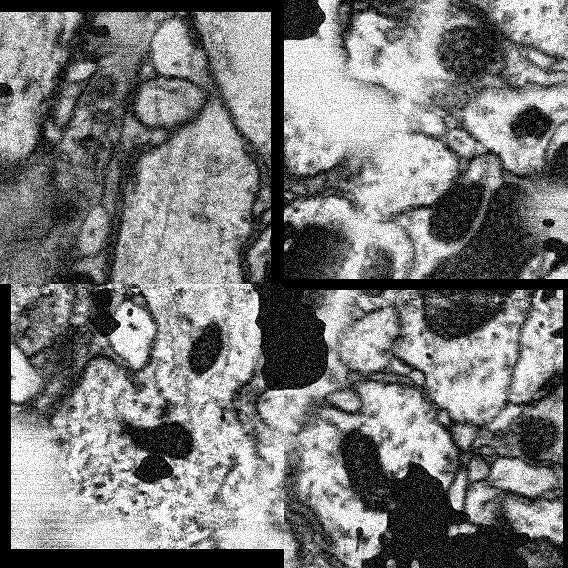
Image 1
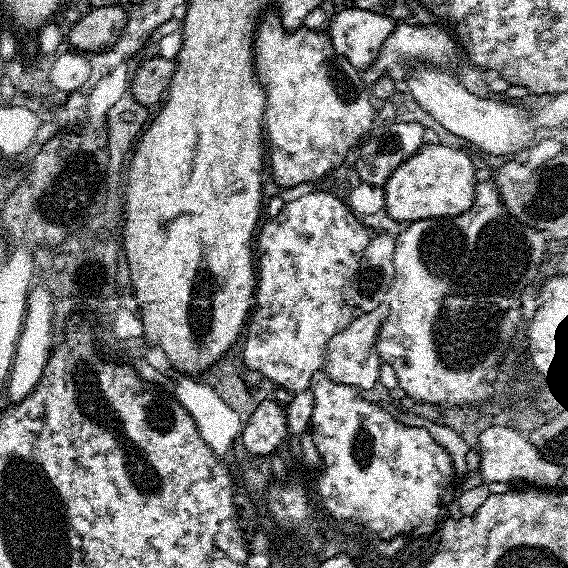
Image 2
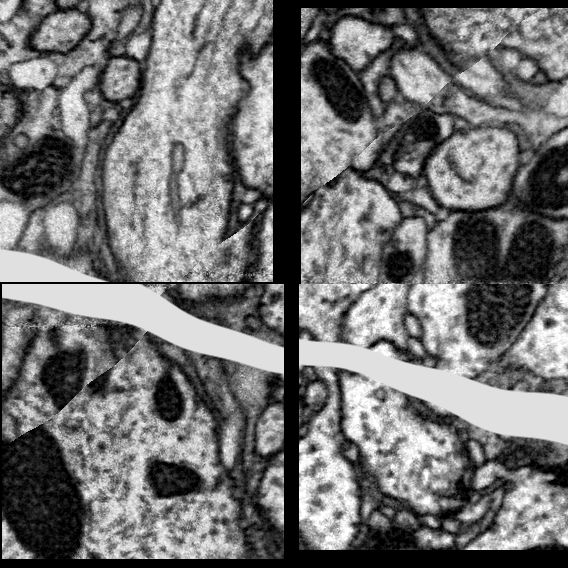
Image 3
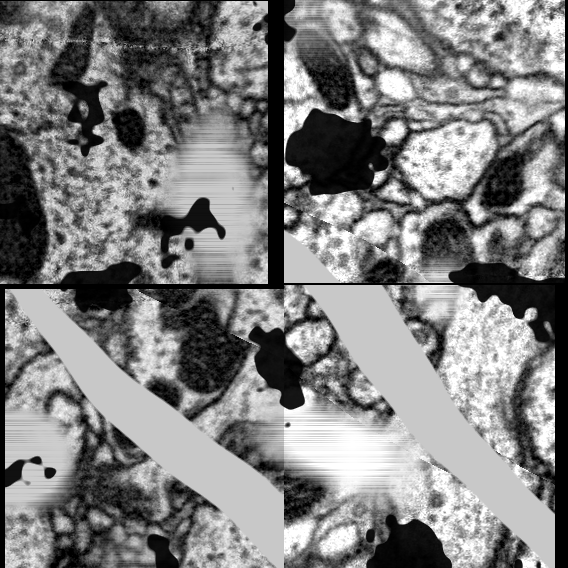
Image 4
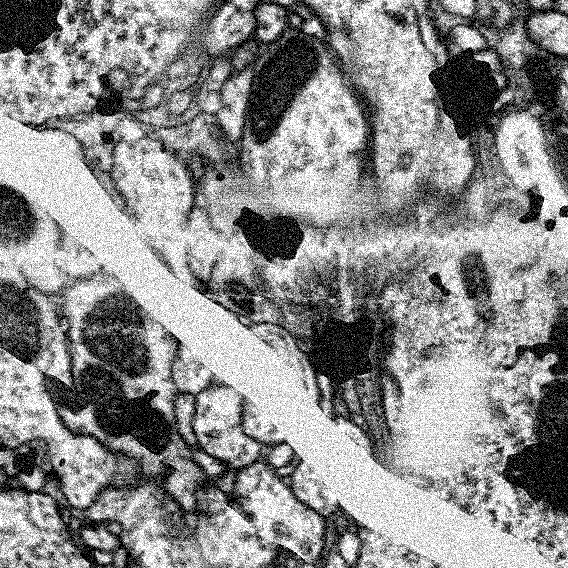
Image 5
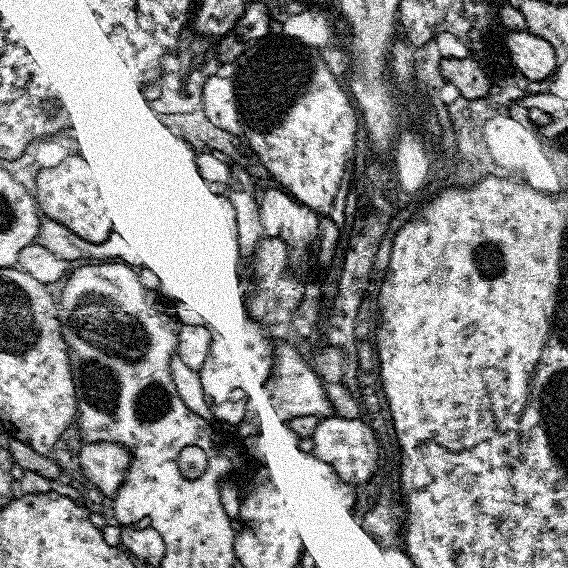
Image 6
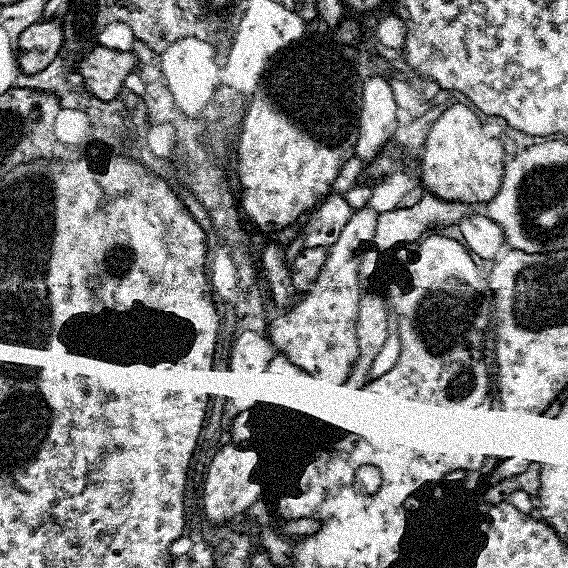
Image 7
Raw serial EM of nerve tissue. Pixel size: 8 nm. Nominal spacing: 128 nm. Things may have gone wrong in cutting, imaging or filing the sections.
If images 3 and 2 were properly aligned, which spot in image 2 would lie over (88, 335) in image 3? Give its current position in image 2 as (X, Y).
(108, 313)

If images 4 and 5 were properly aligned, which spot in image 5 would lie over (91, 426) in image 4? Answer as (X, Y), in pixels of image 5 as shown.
(184, 431)

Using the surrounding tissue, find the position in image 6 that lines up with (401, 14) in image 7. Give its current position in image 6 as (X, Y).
(187, 23)

